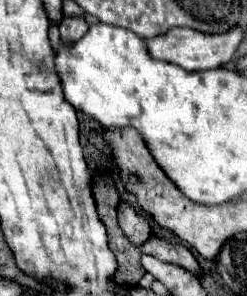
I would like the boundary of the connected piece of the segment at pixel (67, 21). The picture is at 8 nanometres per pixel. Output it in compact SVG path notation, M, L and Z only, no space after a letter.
M65 16L61 26L59 26L59 32L61 32L61 42L63 44L71 44L71 42L77 42L79 38L83 38L83 34L87 32L87 22L83 18L69 18Z

